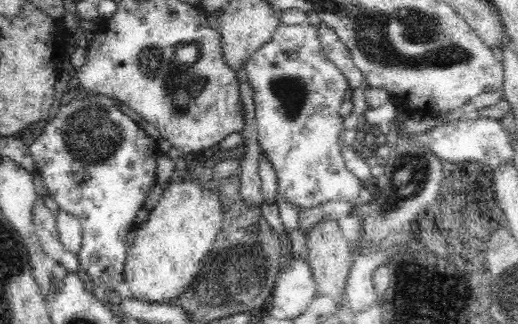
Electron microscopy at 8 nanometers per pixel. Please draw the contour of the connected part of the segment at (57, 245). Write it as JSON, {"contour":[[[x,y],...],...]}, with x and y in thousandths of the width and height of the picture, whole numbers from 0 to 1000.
{"contour":[[[75,602],[64,630],[64,688],[79,765],[98,802],[120,815],[131,840],[153,836],[151,796],[141,778],[127,772],[114,738],[108,704],[108,660],[85,630],[85,614]]]}

